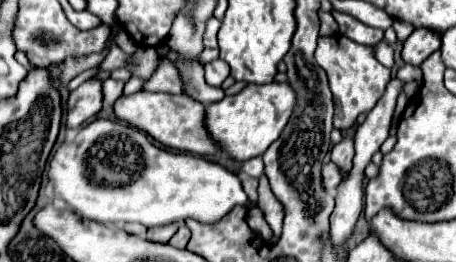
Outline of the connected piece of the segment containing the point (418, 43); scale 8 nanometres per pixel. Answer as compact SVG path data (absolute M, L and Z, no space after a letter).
M418 28L406 40L402 48L402 60L412 66L420 66L434 50L440 48L440 36L432 30Z

